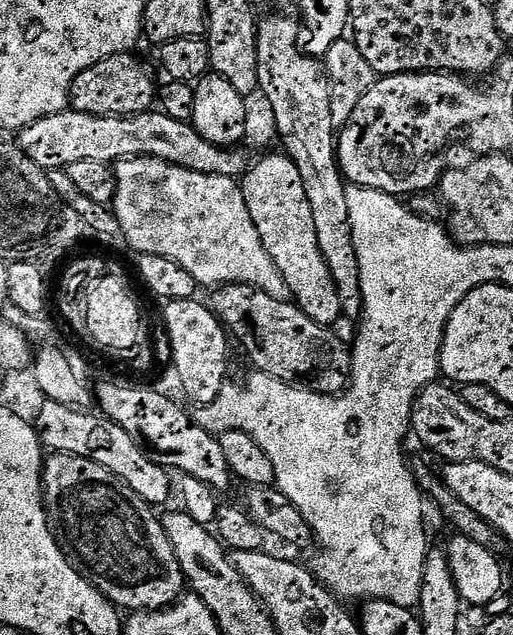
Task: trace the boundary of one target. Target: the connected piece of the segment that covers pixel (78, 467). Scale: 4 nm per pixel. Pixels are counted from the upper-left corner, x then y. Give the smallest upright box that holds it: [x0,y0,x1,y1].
[44,458,184,613]

